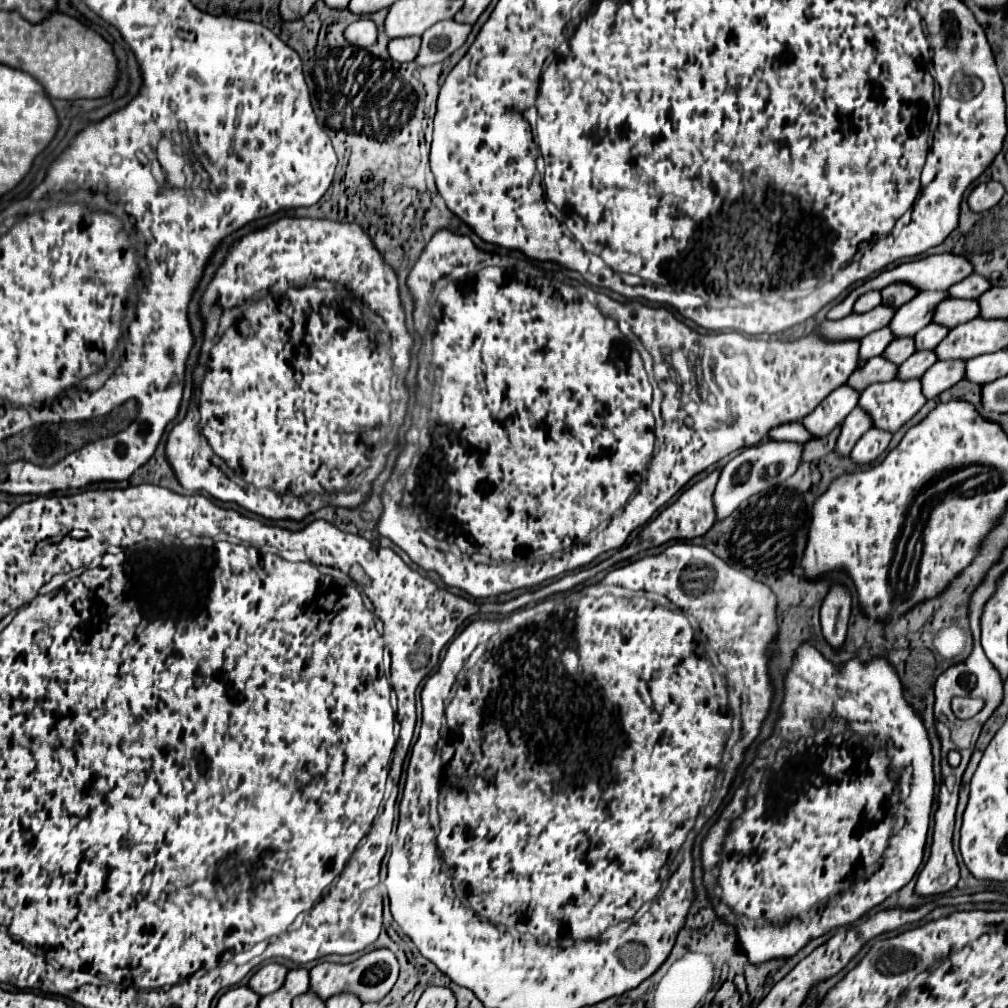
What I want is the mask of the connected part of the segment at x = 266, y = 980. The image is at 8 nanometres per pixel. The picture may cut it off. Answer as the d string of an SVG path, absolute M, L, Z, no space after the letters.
M266 964L262 966L248 982L250 990L254 990L258 996L266 996L272 994L274 990L278 990L286 978L286 968L280 964Z

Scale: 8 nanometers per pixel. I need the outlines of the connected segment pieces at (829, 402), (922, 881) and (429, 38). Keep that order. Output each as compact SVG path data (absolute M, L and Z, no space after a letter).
M842 386L836 388L822 404L802 420L804 428L812 434L812 438L826 438L858 404L858 392Z
M936 822L930 858L918 876L914 892L918 896L934 896L950 892L960 880L960 868L952 850L954 822Z
M454 20L436 22L422 34L422 46L414 62L418 62L420 66L432 66L444 62L454 50L458 50L466 42L470 30L472 26L458 24Z

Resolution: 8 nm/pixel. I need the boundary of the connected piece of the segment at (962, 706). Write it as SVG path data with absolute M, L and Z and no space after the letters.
M954 698L952 700L952 712L958 718L972 718L978 710L982 710L982 700L970 700L970 698Z

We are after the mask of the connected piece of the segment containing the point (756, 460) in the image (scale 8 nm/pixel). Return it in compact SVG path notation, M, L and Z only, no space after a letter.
M768 440L758 446L744 448L720 472L720 478L718 478L714 496L712 496L712 504L716 510L716 522L722 522L726 516L730 516L730 512L734 512L738 508L738 504L748 500L750 496L790 478L800 464L800 456L802 456L802 444L796 444L796 442Z

